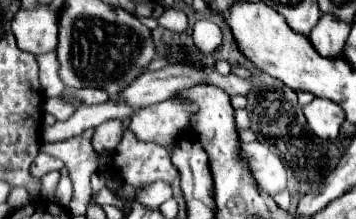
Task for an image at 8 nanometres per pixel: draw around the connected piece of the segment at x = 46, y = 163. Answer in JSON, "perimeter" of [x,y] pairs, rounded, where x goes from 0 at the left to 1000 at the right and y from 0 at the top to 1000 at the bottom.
{"perimeter":[[[110,694],[104,721],[87,749],[87,804],[98,822],[115,822],[126,795],[138,795],[149,776],[171,776],[171,767],[177,767],[177,740],[166,721],[149,721],[149,712],[126,703],[126,694]]]}

